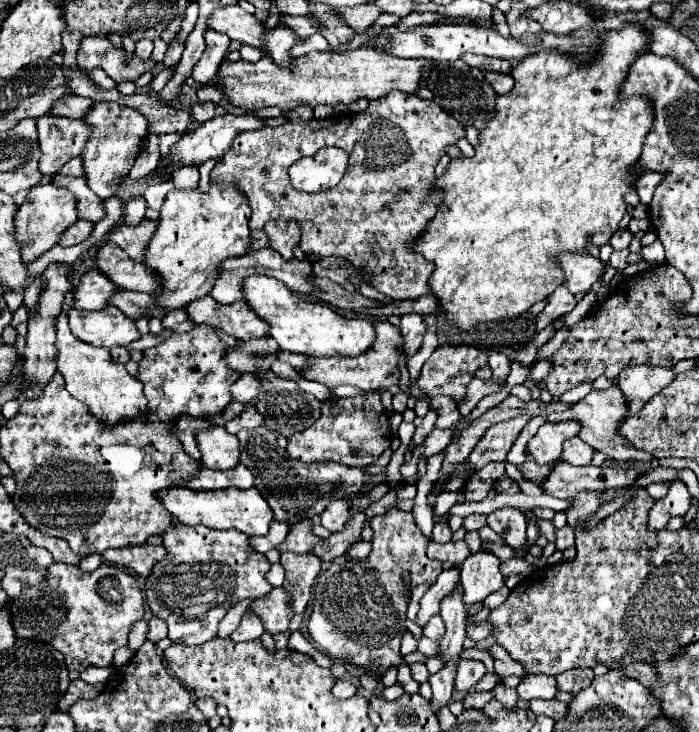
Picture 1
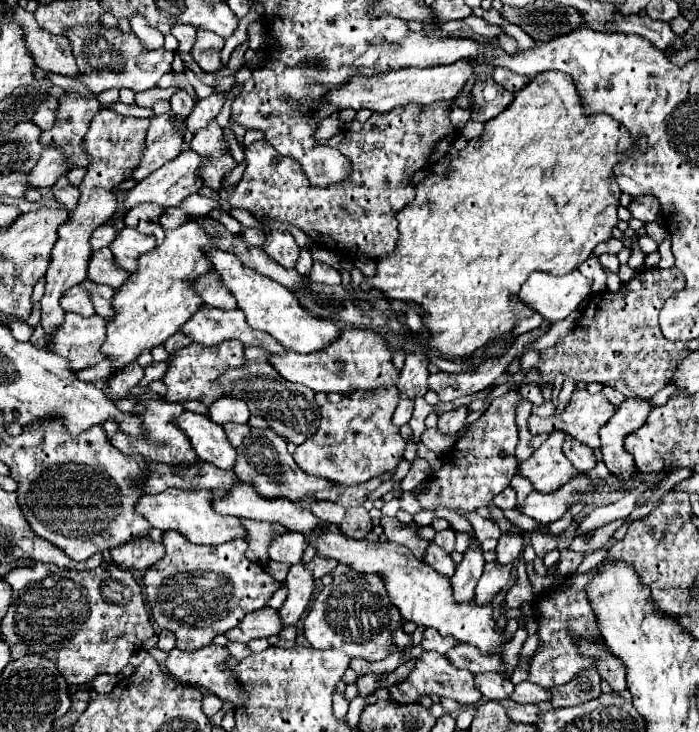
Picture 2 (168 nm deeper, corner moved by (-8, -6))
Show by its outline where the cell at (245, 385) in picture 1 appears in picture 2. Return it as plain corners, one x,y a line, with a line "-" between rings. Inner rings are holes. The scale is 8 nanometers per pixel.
223,396
211,404
209,418
217,424
225,424
225,422
241,424
249,420
249,408
247,408
247,402
237,396

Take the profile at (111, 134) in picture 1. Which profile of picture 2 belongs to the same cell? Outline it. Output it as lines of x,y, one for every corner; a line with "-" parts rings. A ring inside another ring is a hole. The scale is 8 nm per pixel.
101,108
91,120
89,132
85,134
85,140
81,144
89,160
87,176
79,184
81,198
79,198
77,208
69,212
69,220
59,228
59,240
51,252
53,256
49,262
47,276
45,276
47,284
45,284
45,294
41,298
41,326
47,338
53,336
53,332
57,332
57,324
65,320
65,310
59,304
61,296
73,284
81,284
87,278
89,256
91,256
89,236
97,226
107,224
115,216
117,206
119,206
119,194
115,192
115,188
123,180
133,176
133,168
141,164
141,148
145,148
147,128
149,128
149,118
121,116
107,108

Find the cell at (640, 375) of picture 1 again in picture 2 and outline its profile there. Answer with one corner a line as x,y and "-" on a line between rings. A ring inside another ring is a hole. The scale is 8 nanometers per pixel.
625,398
625,402
617,408
615,416
599,430
603,462
621,480
629,480
637,472
633,464
633,456
625,452
623,440
629,432
635,432
637,428
641,428
641,424
645,424
653,408
655,406
651,400

